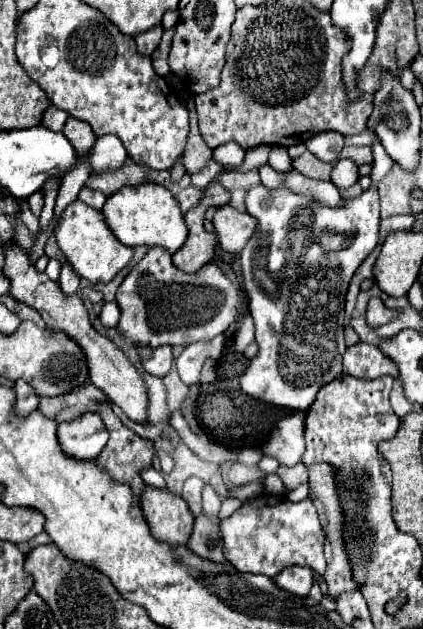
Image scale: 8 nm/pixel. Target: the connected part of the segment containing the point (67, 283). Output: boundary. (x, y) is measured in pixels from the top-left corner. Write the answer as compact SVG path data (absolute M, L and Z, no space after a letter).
M69 263L63 265L63 271L61 271L61 277L59 277L59 287L65 295L73 295L77 293L77 287L79 287L79 275L75 275L75 271L69 267Z

